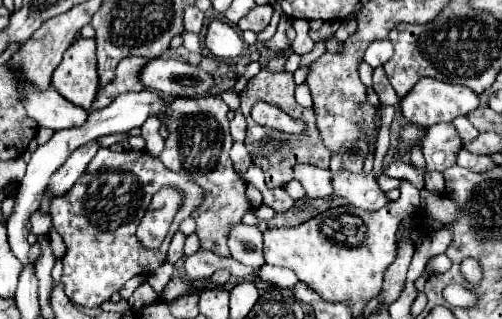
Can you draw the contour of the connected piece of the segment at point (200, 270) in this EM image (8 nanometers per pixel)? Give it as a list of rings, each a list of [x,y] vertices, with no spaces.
[[[203,248],[185,258],[185,272],[187,272],[191,282],[207,280],[211,276],[211,272],[217,272],[217,270],[223,270],[223,268],[229,270],[237,280],[253,278],[251,268],[237,264],[233,258],[221,258],[221,256],[217,256],[213,252],[207,252]]]

